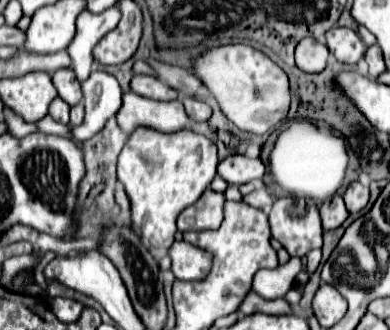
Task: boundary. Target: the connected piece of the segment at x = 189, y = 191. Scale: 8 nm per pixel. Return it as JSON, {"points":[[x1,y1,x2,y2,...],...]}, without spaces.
{"points":[[136,127,118,157,118,179,124,183,132,203,132,227,154,247,168,249,174,243,178,213,196,203,216,175,216,145,192,131,162,133,150,127]]}

